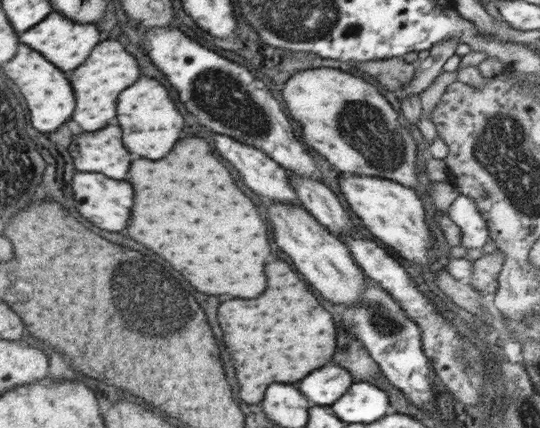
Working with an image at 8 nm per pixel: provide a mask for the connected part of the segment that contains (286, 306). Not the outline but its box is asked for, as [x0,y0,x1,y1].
[219,261,337,403]

